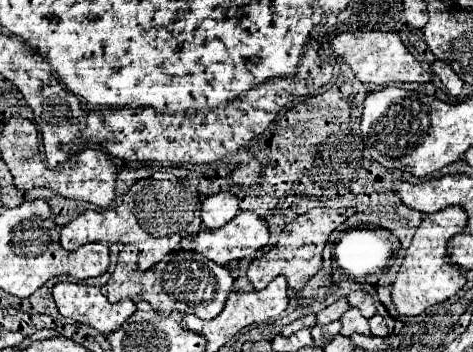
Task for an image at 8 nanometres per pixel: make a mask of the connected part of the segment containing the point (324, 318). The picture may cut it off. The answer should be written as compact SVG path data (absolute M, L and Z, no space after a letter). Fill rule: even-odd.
M339 298L335 304L327 306L325 310L321 310L321 312L317 314L317 324L323 326L323 324L329 324L329 322L333 322L333 320L339 320L347 310L349 310L349 302L347 302L345 298Z

